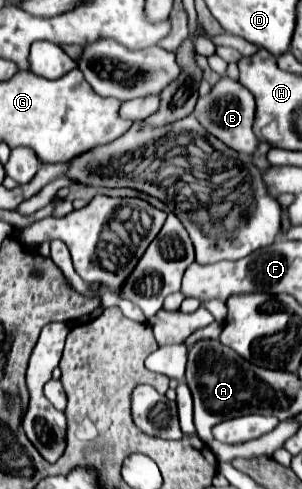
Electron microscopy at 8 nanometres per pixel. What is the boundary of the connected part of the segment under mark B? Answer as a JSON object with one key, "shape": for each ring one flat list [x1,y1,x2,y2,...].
{"shape":[[221,77,219,83,211,89,209,95,201,97,197,101,195,107,195,115,201,121,201,125,215,135,217,139,221,139,227,147,239,151,239,153,247,153,247,155,255,155,257,151,257,137,253,133,253,121,255,121,255,97,237,81,229,79,229,77]]}

